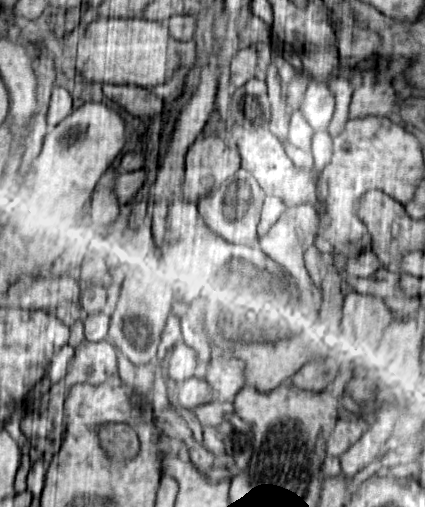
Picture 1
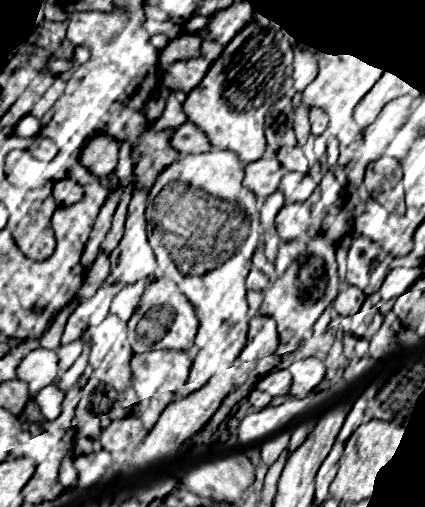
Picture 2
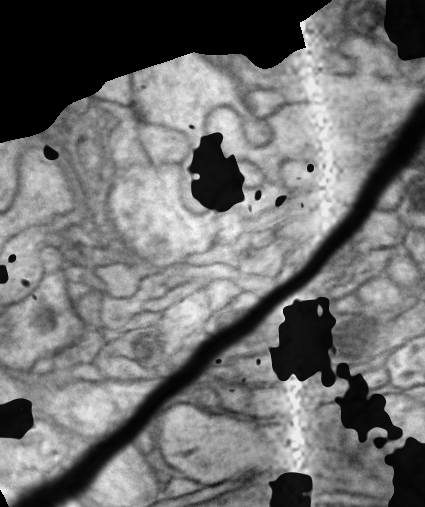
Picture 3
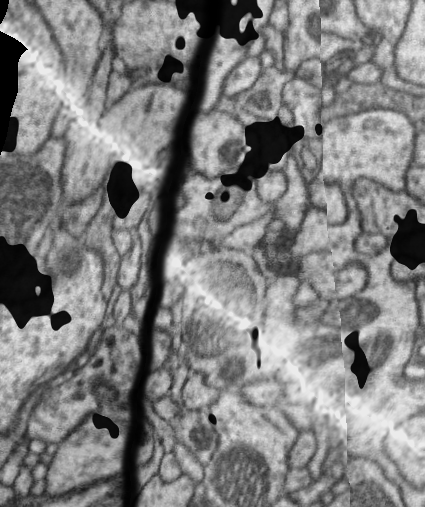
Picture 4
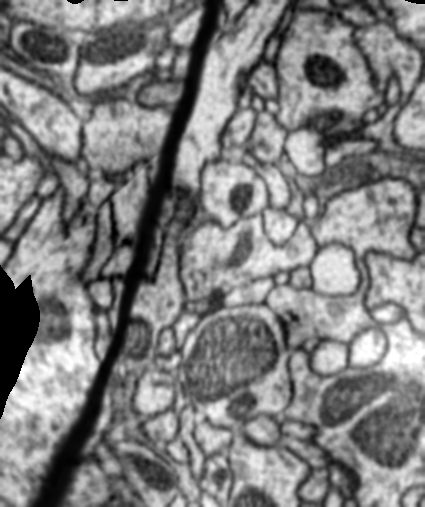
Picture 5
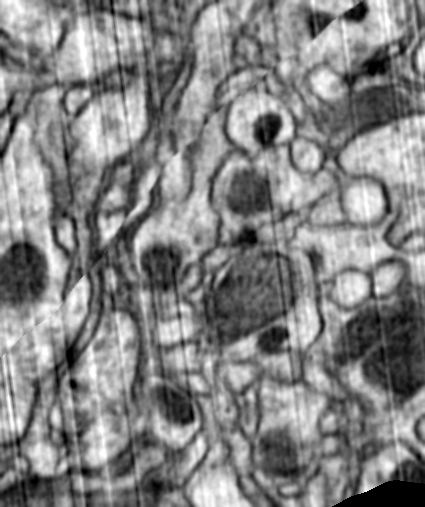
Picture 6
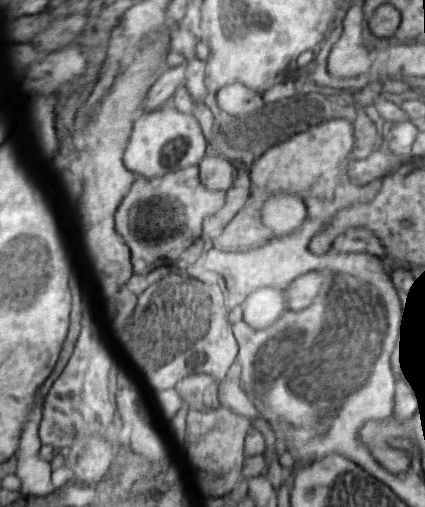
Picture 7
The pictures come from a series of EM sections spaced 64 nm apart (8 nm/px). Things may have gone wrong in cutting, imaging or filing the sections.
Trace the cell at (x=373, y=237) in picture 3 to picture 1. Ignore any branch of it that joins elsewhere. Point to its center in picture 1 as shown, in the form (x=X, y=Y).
(x=226, y=375)

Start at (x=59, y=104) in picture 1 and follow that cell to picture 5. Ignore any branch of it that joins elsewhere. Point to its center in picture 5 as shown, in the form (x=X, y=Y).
(x=99, y=192)

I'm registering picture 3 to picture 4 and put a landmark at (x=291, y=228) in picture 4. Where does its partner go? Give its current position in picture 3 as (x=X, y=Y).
(x=240, y=257)

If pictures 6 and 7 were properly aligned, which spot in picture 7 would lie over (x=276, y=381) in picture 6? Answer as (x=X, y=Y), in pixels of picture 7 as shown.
(x=202, y=405)

